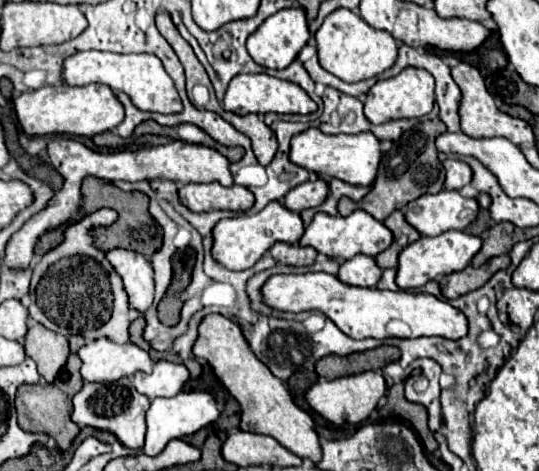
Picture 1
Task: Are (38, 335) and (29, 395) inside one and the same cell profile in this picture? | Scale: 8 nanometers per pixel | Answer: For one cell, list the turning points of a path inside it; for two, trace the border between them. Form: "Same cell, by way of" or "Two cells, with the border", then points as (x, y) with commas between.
Two cells, with the border (43, 381), (46, 383), (53, 383), (56, 380), (56, 377), (59, 375), (60, 371), (65, 367), (66, 361), (68, 360), (70, 354), (68, 337)

